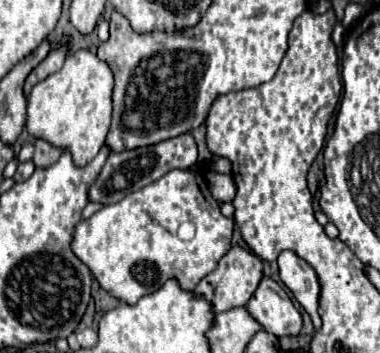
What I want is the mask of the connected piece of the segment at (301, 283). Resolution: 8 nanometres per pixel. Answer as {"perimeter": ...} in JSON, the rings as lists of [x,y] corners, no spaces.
{"perimeter":[[[283,250],[277,258],[279,262],[279,278],[281,282],[293,292],[295,300],[303,306],[303,310],[311,316],[315,330],[319,330],[321,326],[321,318],[319,318],[319,278],[315,274],[315,270],[303,260],[299,258],[293,250]]]}

